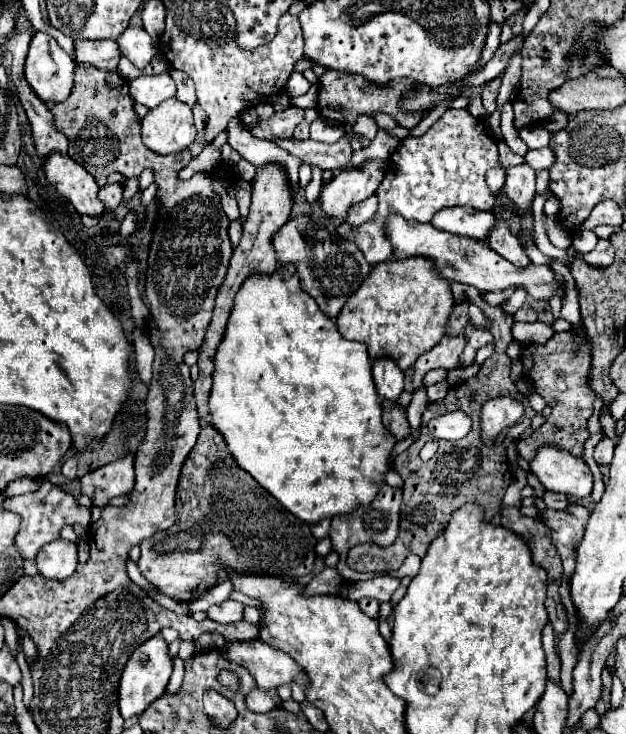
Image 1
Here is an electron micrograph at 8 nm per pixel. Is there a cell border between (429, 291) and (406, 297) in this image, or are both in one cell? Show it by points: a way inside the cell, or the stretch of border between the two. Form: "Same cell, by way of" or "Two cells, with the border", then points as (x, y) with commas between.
Same cell, by way of (423, 310)

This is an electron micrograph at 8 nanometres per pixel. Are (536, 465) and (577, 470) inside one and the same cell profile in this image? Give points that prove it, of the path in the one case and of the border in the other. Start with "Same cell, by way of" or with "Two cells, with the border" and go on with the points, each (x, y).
Same cell, by way of (556, 471)

